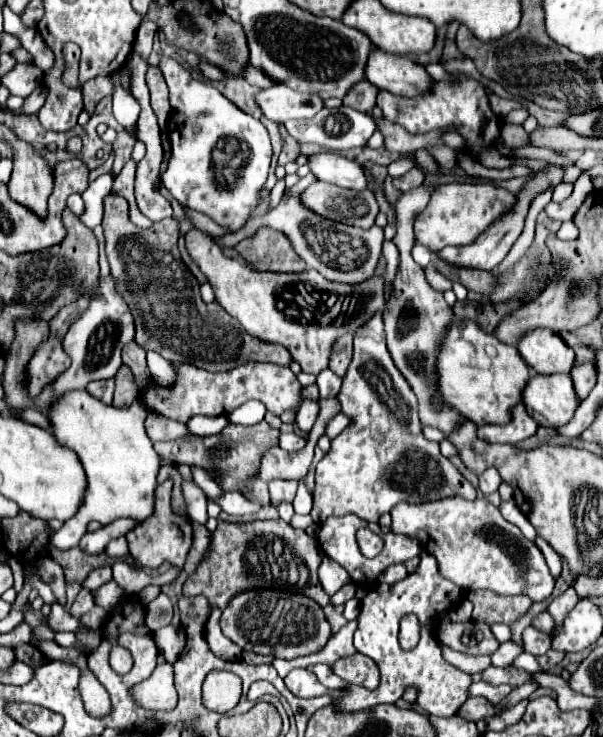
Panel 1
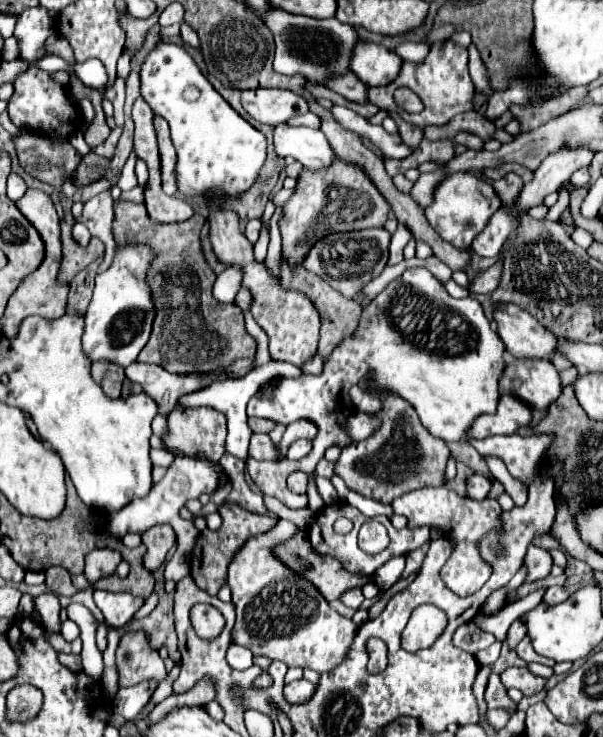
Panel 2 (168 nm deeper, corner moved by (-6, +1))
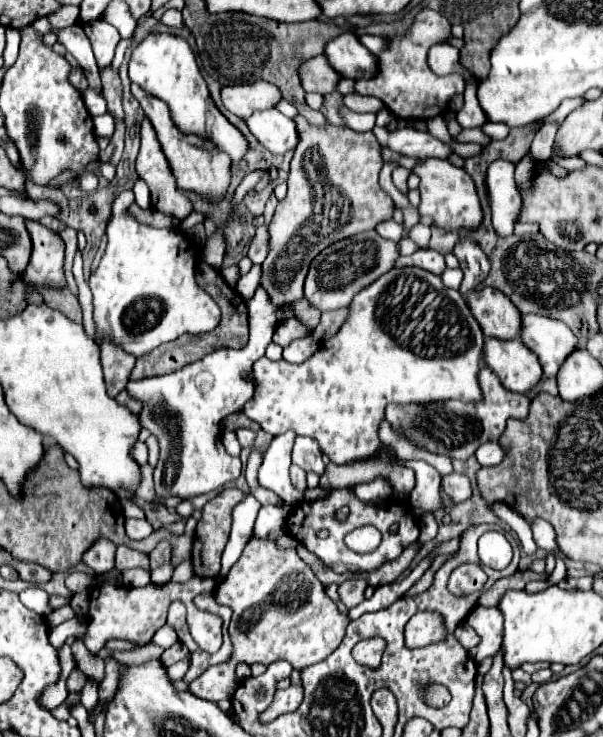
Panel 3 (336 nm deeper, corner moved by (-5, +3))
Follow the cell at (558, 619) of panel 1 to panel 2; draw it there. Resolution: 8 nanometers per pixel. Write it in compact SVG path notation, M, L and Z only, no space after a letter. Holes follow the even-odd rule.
M525 637L519 645L517 645L517 655L525 661L525 663L543 663L543 665L549 665L549 667L553 667L555 665L555 661L551 661L551 659L547 659L547 657L541 657L541 655L537 655L535 651L533 651L533 647L531 647L531 643L529 643L529 637Z

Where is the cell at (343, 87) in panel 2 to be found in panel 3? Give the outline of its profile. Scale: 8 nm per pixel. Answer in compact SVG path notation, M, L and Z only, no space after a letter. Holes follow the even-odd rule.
M318 55L318 57L302 63L300 79L302 79L302 87L306 91L316 91L316 93L324 95L324 93L334 93L338 89L338 83L342 77L332 69L326 55Z

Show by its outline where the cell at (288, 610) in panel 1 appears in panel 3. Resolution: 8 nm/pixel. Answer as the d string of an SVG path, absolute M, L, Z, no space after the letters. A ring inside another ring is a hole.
M250 539L240 559L232 565L224 583L216 589L220 605L232 607L230 639L234 655L230 663L208 667L198 679L188 685L188 691L206 701L230 699L236 679L236 663L244 661L270 665L276 659L286 659L296 671L302 671L314 663L324 661L344 637L350 623L348 615L342 615L336 603L326 595L322 583L312 575L310 567L298 557L294 547L282 549L272 539Z

